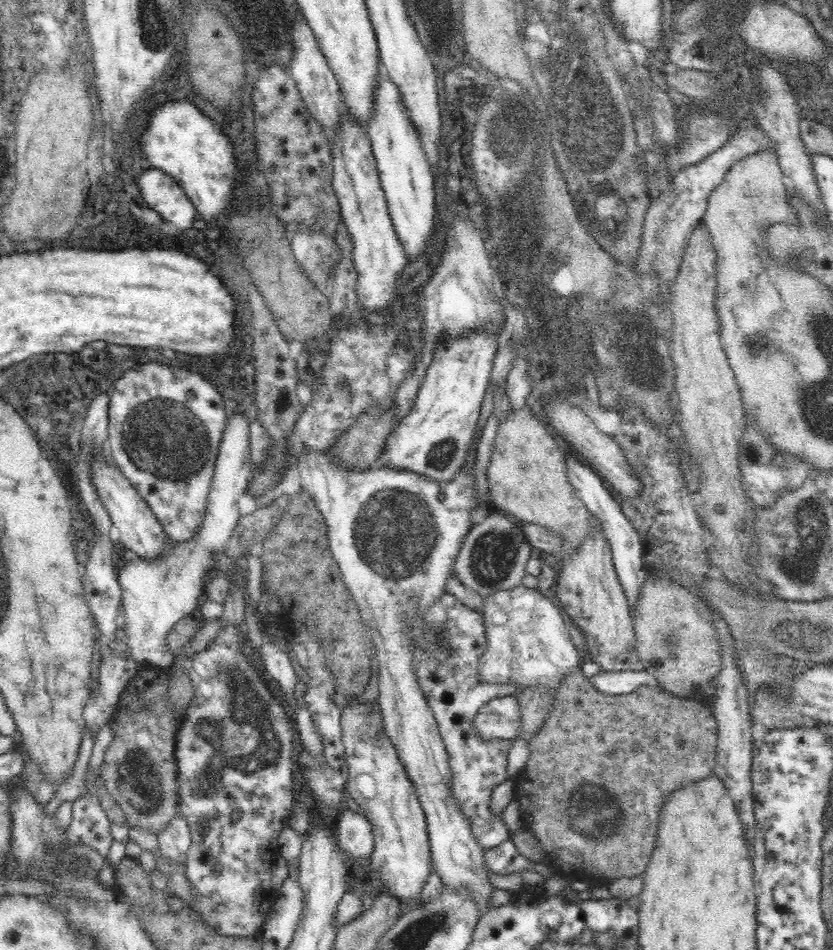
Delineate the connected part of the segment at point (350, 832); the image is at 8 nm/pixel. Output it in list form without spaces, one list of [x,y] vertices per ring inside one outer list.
[[[343,811],[336,821],[337,845],[346,856],[350,856],[349,865],[354,864],[352,859],[370,858],[374,848],[374,835],[366,816]]]

